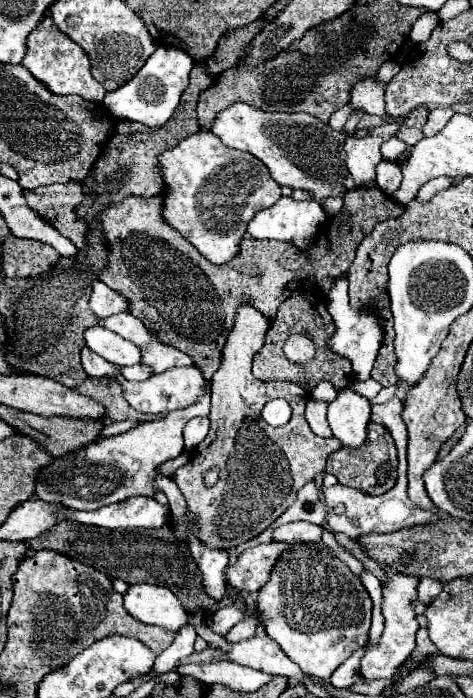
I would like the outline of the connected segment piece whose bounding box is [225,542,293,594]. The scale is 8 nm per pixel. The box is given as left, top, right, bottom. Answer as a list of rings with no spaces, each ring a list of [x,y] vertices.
[[[271,542],[271,544],[259,544],[255,548],[249,548],[241,552],[235,560],[235,564],[229,564],[225,568],[225,580],[231,588],[241,592],[257,592],[271,574],[271,568],[275,566],[275,560],[285,550],[291,550],[291,544],[283,542]]]

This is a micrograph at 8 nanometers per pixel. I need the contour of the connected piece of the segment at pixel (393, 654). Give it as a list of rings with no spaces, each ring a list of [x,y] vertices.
[[[403,554],[395,564],[387,564],[387,566],[381,566],[385,578],[389,578],[385,584],[383,584],[383,620],[385,620],[385,630],[379,638],[379,642],[375,646],[369,646],[367,652],[363,654],[361,658],[361,668],[359,668],[359,674],[365,678],[365,680],[381,680],[381,678],[391,678],[397,668],[405,662],[405,658],[413,652],[415,648],[415,634],[417,634],[417,616],[413,614],[415,608],[413,608],[413,602],[417,600],[417,586],[419,586],[419,578],[413,576],[413,574],[405,574],[401,572],[403,566],[411,564],[413,562],[413,554]]]

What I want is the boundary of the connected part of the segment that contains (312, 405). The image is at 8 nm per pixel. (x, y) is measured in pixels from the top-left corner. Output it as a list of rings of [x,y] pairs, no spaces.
[[[309,400],[307,408],[305,408],[305,418],[307,418],[311,430],[318,436],[333,436],[329,424],[327,424],[325,412],[327,412],[327,402]]]

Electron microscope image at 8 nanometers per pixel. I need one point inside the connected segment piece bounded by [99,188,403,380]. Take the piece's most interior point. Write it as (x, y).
(185, 302)

